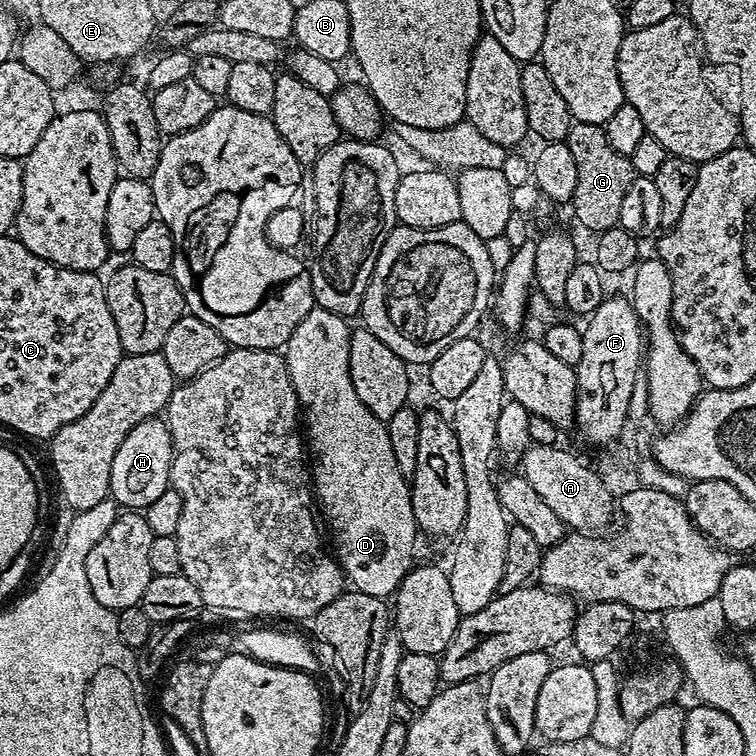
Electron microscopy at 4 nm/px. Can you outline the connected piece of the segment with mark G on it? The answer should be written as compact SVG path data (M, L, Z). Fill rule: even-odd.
M574 122L568 131L566 143L578 165L578 186L570 202L570 209L576 215L577 222L582 227L589 228L592 234L599 234L619 225L626 190L630 190L630 182L637 175L632 168L631 159L618 154L618 150L610 146L610 138L606 138L601 125L590 122Z

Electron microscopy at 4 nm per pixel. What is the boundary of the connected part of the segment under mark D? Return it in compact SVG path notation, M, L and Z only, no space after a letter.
M314 306L310 314L306 314L302 322L298 322L294 334L290 334L282 355L306 425L314 496L318 501L319 511L322 516L324 511L324 516L336 535L334 555L340 561L347 583L355 591L381 598L391 597L404 575L414 566L412 551L416 548L418 529L414 522L412 490L402 470L398 470L398 462L394 462L394 449L390 447L387 423L366 410L350 378L349 321L330 310Z

